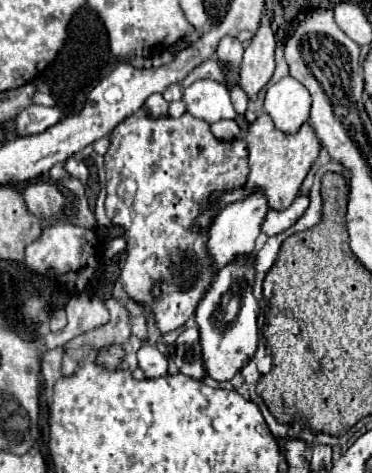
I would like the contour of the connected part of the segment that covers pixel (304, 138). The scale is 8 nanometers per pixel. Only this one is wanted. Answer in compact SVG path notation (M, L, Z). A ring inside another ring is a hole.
M263 113L249 125L245 141L247 141L247 149L249 149L249 157L247 157L249 159L249 175L247 175L245 183L231 191L213 191L213 195L207 203L207 209L203 209L201 215L195 219L195 227L209 229L221 209L225 209L227 205L231 205L239 199L245 199L255 189L265 193L269 209L275 209L275 211L287 209L295 201L297 191L299 191L305 175L309 173L311 165L319 157L319 149L321 149L319 139L317 139L315 131L309 127L309 123L305 123L295 135L287 135L287 133L281 133L279 129L275 129L275 125L267 113Z

